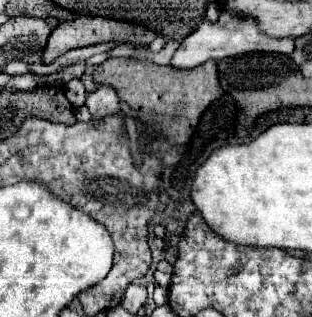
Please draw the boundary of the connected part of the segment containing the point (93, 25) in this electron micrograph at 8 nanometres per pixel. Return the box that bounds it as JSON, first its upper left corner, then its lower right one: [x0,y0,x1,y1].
[43,16,155,64]

